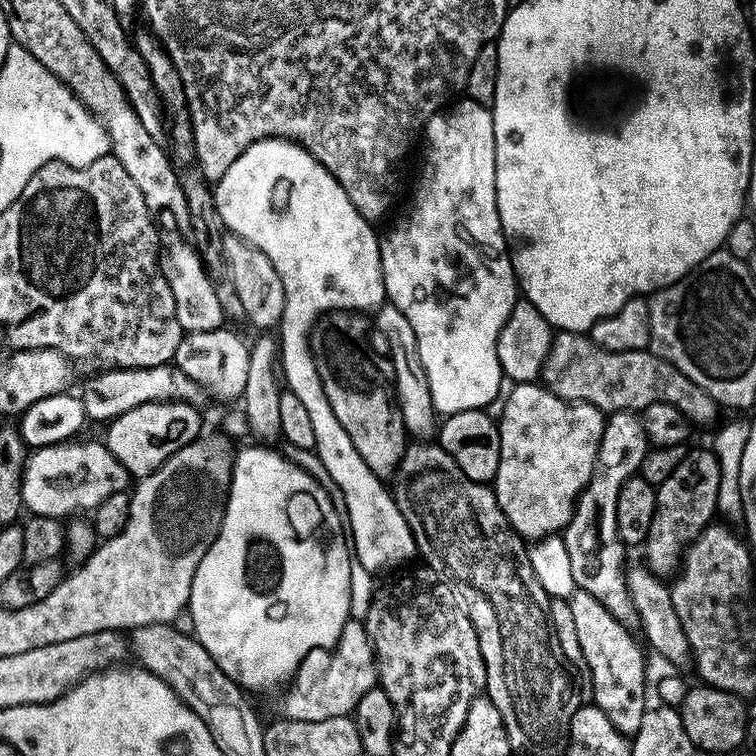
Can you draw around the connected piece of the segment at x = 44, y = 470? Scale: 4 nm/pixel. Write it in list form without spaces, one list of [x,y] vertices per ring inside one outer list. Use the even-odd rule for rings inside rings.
[[[92,440],[76,443],[37,448],[29,455],[24,464],[22,498],[31,515],[68,518],[73,514],[84,514],[84,511],[95,510],[103,500],[110,498],[110,494],[118,494],[129,487],[128,471],[118,458],[114,458],[107,443],[95,444]]]

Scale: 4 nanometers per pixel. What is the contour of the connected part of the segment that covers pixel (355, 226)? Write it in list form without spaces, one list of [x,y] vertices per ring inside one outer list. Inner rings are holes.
[[[267,136],[251,144],[234,162],[230,162],[230,170],[222,174],[222,178],[214,184],[215,206],[221,216],[223,227],[231,235],[240,236],[248,244],[253,244],[270,262],[274,262],[274,270],[278,270],[278,278],[282,278],[282,290],[286,294],[286,306],[278,325],[278,343],[280,359],[278,364],[286,372],[287,391],[301,400],[308,411],[314,429],[315,452],[322,458],[322,466],[330,473],[330,478],[338,482],[342,489],[342,498],[346,498],[346,528],[350,533],[350,552],[355,563],[373,574],[384,572],[387,568],[396,568],[407,562],[411,556],[417,555],[416,539],[396,505],[396,497],[392,495],[389,485],[381,476],[374,474],[370,466],[354,450],[354,442],[350,442],[350,434],[342,430],[342,422],[334,415],[330,402],[326,398],[326,390],[322,390],[322,378],[318,378],[318,370],[314,366],[310,337],[317,320],[326,312],[347,310],[361,314],[375,313],[386,303],[384,294],[384,275],[380,261],[381,237],[376,236],[373,225],[350,202],[346,190],[310,154],[301,144],[292,140],[283,140],[277,136]]]

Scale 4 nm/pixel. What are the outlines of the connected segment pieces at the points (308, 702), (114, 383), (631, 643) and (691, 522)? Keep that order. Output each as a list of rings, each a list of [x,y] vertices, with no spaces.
[[[349,618],[342,626],[342,634],[336,647],[327,652],[317,650],[306,654],[298,666],[296,675],[287,685],[288,693],[284,696],[280,708],[283,719],[298,722],[323,722],[326,718],[338,718],[353,713],[362,694],[377,687],[376,652],[359,619]]]
[[[175,363],[149,368],[110,368],[97,373],[97,376],[92,376],[85,382],[84,392],[82,391],[84,415],[89,421],[111,422],[126,414],[126,410],[134,410],[134,406],[146,406],[152,402],[169,400],[200,406],[206,398],[204,388],[181,368],[177,368]]]
[[[579,590],[567,599],[570,614],[574,618],[574,627],[578,630],[578,646],[582,646],[582,655],[586,657],[586,666],[590,666],[592,675],[592,699],[616,729],[626,737],[636,735],[638,726],[642,726],[642,718],[650,701],[644,697],[644,683],[648,676],[644,673],[644,652],[641,641],[635,640],[633,629],[622,626],[614,614],[594,594],[586,594]]]
[[[689,447],[674,474],[656,488],[654,522],[650,522],[650,534],[642,545],[643,563],[653,574],[661,578],[671,577],[679,569],[684,553],[713,523],[717,515],[719,481],[718,458],[711,447]]]

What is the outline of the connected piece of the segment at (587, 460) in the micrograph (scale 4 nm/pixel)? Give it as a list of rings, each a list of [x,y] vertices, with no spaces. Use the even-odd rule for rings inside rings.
[[[543,383],[514,384],[510,396],[504,400],[505,409],[500,425],[500,457],[494,491],[502,514],[517,537],[528,542],[543,540],[546,536],[563,533],[570,522],[576,498],[590,482],[598,458],[598,446],[602,442],[605,413],[592,404],[574,404],[563,400],[544,387]]]

